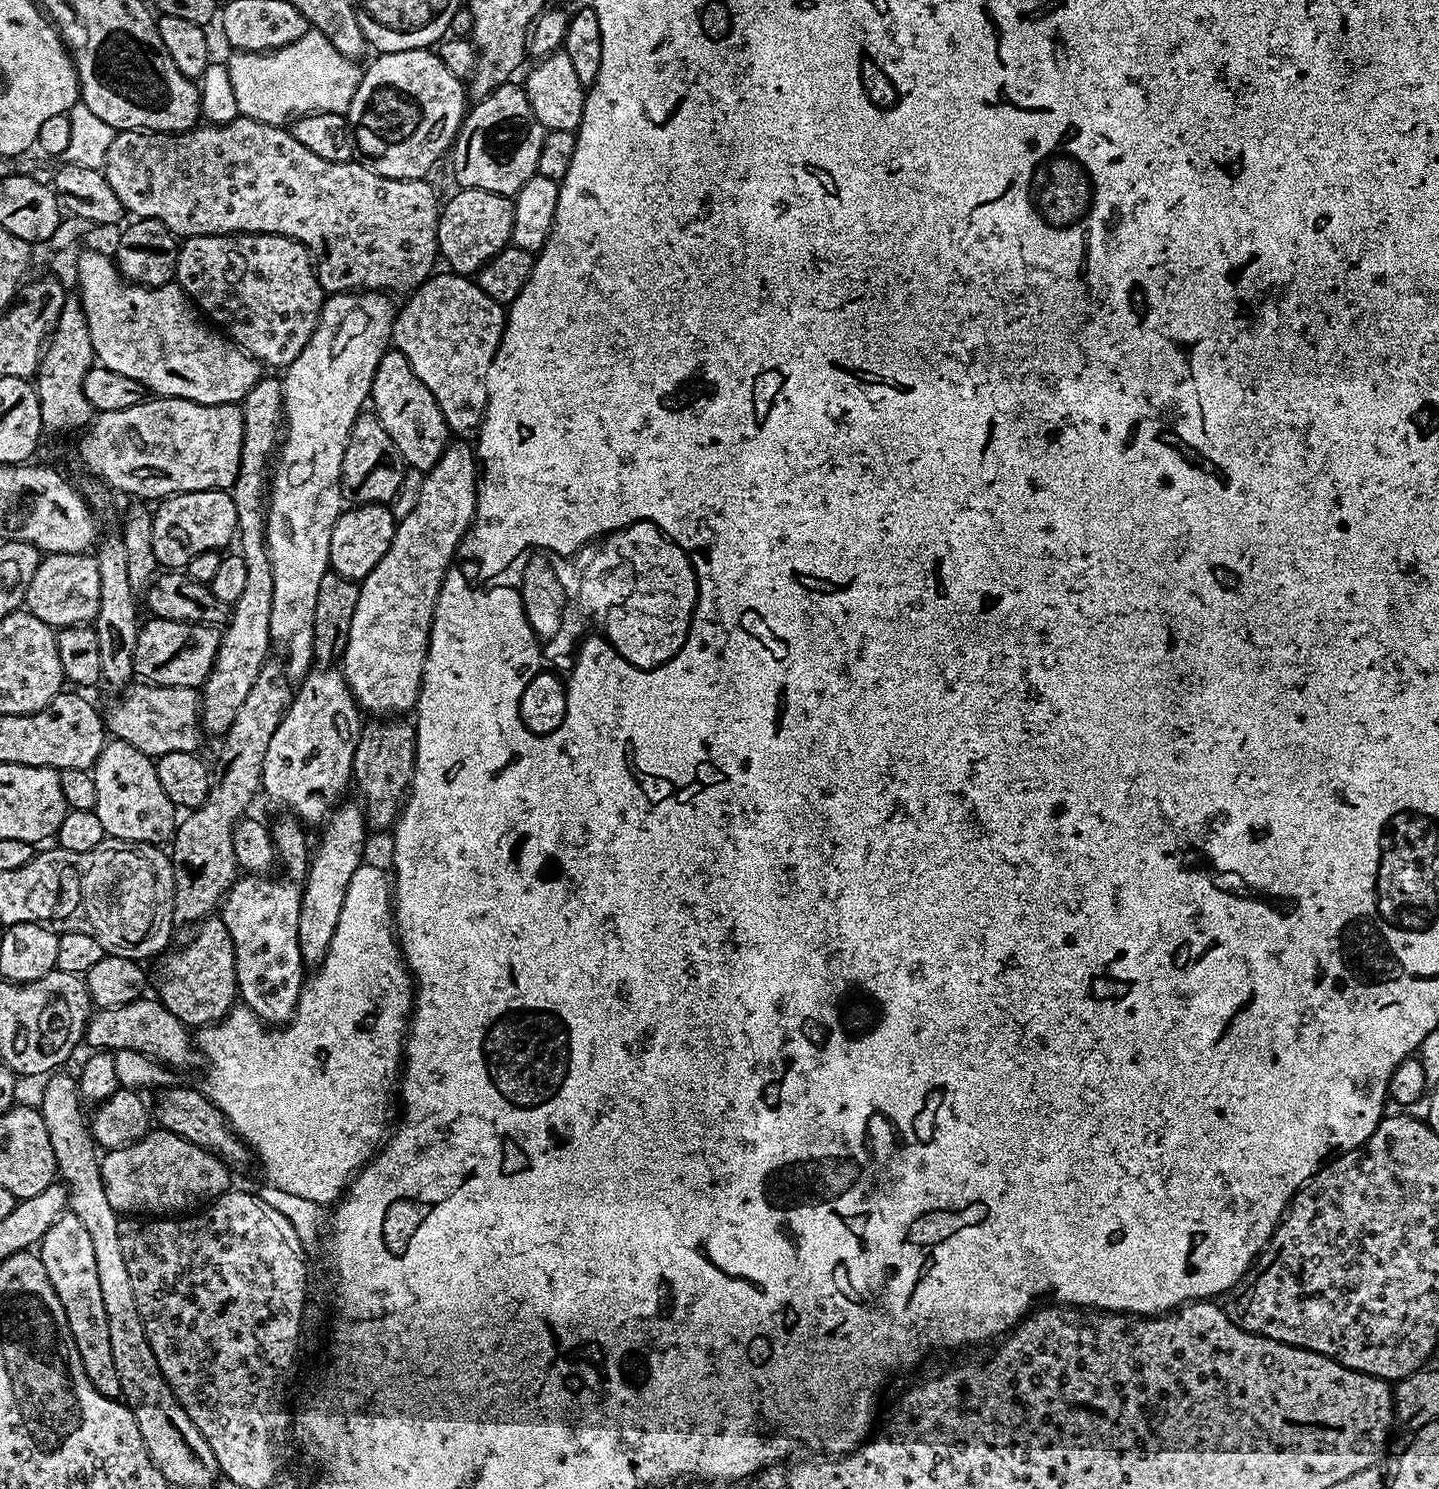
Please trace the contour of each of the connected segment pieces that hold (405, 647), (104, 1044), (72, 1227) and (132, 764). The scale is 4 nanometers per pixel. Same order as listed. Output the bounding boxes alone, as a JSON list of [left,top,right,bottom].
[[342,438,478,717],[86,998,194,1068],[38,1210,121,1397],[91,739,178,846]]

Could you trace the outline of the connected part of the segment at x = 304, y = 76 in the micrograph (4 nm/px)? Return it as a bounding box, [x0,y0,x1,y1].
[226,30,362,125]

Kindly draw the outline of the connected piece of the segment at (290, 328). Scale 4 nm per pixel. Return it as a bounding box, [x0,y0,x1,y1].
[175,232,326,370]

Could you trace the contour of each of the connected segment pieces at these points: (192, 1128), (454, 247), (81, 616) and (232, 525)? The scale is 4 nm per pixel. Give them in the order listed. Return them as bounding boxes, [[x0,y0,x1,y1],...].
[[154,1087,250,1166],[436,188,514,277],[24,552,98,630],[152,491,236,570]]

